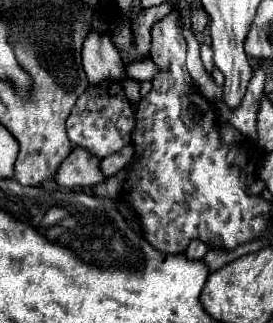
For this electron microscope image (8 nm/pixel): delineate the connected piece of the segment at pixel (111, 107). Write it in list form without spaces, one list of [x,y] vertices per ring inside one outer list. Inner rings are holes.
[[[93,89],[85,91],[77,99],[77,105],[67,119],[67,135],[71,143],[81,149],[87,149],[89,153],[93,153],[99,159],[109,157],[111,153],[117,153],[119,149],[131,145],[131,133],[135,129],[135,117],[133,117],[135,111],[133,111],[129,97],[123,91],[115,95],[107,95],[105,101],[99,101],[103,97],[105,93],[97,93]]]

